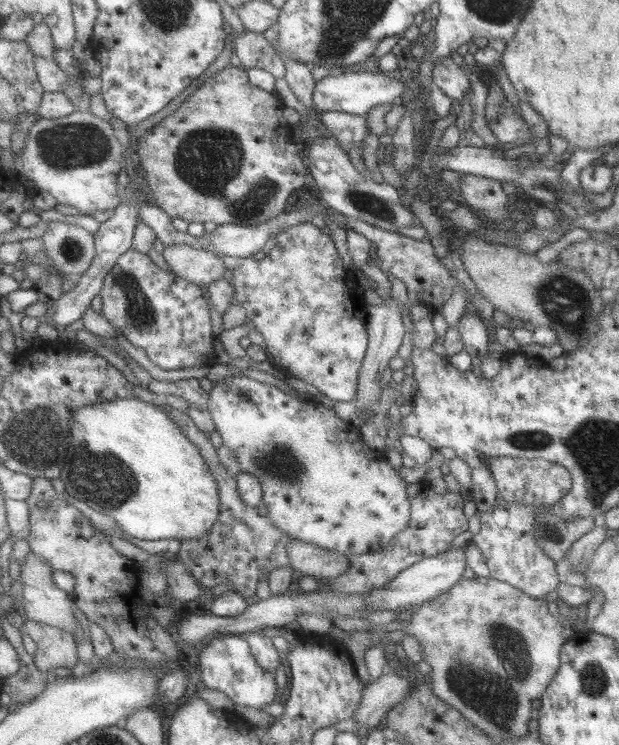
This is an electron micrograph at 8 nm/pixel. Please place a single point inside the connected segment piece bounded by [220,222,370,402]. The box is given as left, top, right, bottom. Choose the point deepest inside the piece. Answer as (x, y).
(313, 317)

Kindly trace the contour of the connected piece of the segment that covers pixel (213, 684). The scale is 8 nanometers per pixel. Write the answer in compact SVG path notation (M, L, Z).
M219 635L200 649L198 670L205 687L225 692L238 706L261 711L265 705L275 703L279 692L275 673L266 671L265 667L257 662L246 636Z

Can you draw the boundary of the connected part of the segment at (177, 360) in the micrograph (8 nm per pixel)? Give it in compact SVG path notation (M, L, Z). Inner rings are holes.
M130 249L109 272L100 295L104 315L119 328L127 341L143 349L157 367L170 371L210 365L216 334L213 332L210 300L208 295L203 294L201 286L180 278L169 269L159 268L148 254Z

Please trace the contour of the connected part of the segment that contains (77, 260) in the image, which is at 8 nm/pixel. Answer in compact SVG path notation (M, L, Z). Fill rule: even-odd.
M63 219L49 223L49 226L43 238L55 270L66 276L83 276L98 254L94 234Z

